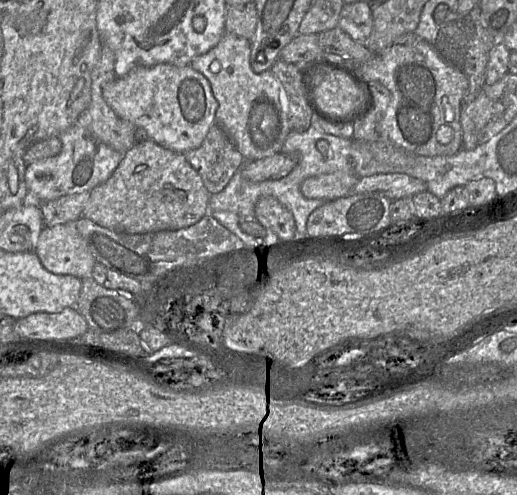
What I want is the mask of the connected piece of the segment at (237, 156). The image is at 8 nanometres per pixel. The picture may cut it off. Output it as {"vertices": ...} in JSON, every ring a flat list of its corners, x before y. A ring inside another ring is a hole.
{"vertices":[[216,123,209,128,198,148,183,155,199,173,210,194,222,191,245,162,243,155]]}

